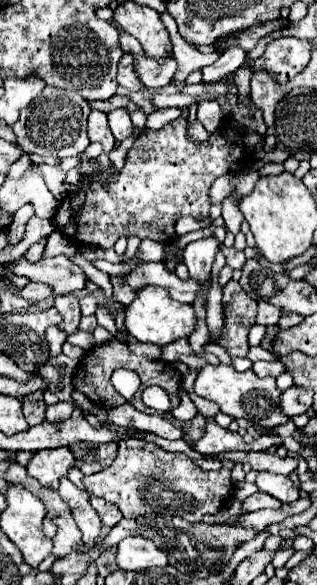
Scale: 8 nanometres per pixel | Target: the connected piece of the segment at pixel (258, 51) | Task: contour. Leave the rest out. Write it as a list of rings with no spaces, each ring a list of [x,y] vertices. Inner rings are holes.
[[[276,31],[272,34],[269,34],[258,42],[257,46],[250,52],[247,53],[247,58],[259,58],[264,50],[266,49],[267,45],[274,39],[279,38],[283,35],[282,31]]]

